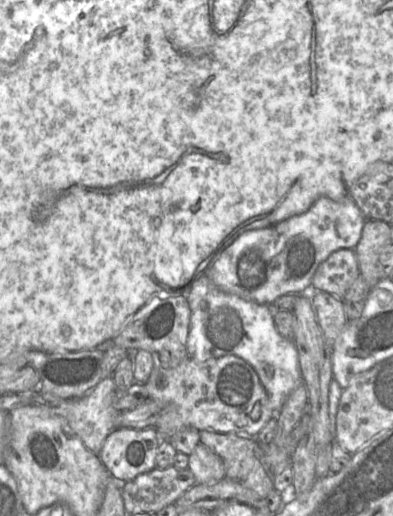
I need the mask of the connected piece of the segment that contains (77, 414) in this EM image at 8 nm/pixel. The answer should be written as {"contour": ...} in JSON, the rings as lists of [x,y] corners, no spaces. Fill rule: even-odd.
{"contour":[[[108,376],[103,380],[101,380],[89,393],[79,398],[66,400],[65,402],[58,405],[40,405],[40,406],[53,407],[55,409],[55,413],[64,419],[69,430],[83,442],[83,444],[89,451],[98,455],[105,439],[113,430],[119,427],[120,412],[117,411],[112,405],[113,394],[115,389],[116,386],[112,376]]]}

